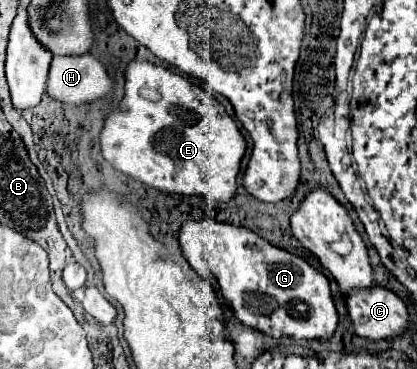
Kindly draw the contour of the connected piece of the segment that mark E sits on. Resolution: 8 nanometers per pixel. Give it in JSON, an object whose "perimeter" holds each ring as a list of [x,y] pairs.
{"perimeter":[[[137,59],[127,63],[123,99],[119,101],[117,109],[109,113],[101,129],[103,157],[115,169],[159,191],[203,195],[215,201],[229,201],[235,195],[239,163],[245,147],[247,143],[239,133],[235,121],[213,95],[209,95],[201,87],[193,87],[185,77],[165,67]]]}

